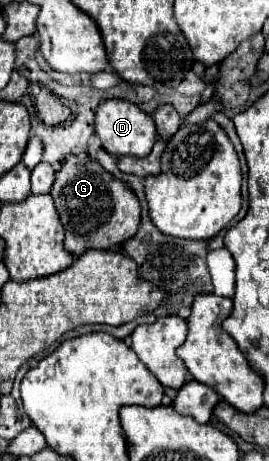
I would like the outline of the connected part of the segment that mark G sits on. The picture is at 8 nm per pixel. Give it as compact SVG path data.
M66 158L54 176L50 196L64 226L64 248L80 256L86 250L116 250L130 240L140 224L140 204L134 190L106 172L96 160Z

